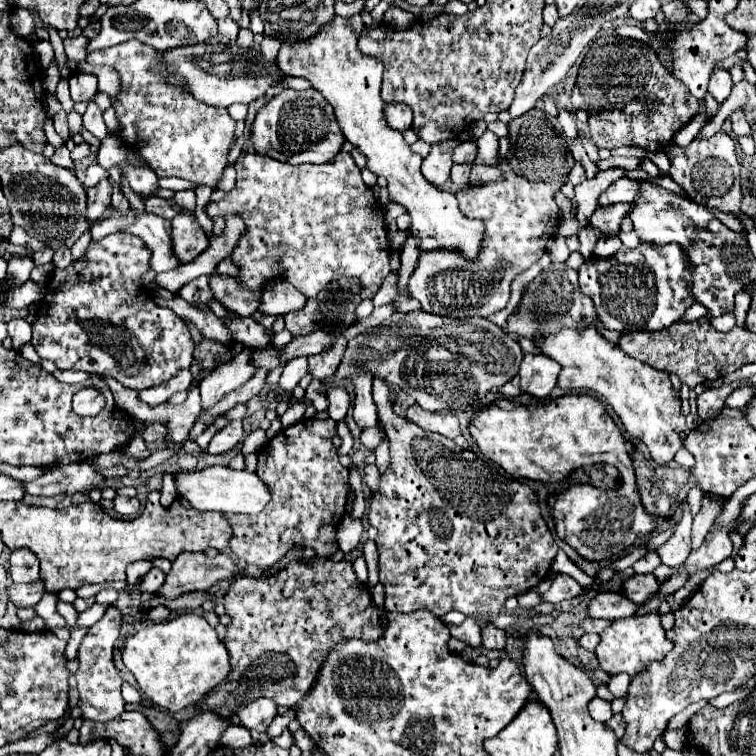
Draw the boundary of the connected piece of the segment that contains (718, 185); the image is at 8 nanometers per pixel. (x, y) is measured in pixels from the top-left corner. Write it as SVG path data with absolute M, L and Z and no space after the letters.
M717 133L711 139L695 139L687 147L675 147L669 153L669 159L673 169L673 181L679 183L693 201L713 205L723 213L741 213L741 169L737 161L735 141L729 135Z

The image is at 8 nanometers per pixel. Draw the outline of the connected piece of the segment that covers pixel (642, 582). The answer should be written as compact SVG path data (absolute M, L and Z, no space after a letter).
M635 573L627 577L627 581L623 583L623 591L627 599L631 599L637 605L643 605L649 597L653 597L659 591L659 581L653 573L645 573L645 575Z

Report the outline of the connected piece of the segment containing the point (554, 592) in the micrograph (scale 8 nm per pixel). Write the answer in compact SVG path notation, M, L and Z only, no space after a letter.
M559 573L559 579L553 581L553 585L547 589L547 593L541 595L541 601L559 603L559 601L563 601L563 599L571 599L571 597L579 595L581 591L583 591L581 585L579 585L573 577Z

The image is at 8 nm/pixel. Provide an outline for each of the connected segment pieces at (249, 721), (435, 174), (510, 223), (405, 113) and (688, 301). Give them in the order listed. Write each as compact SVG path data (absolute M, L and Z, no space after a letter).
M259 699L259 701L251 701L247 705L241 705L237 715L239 715L243 727L255 729L255 731L261 731L261 733L267 733L269 723L277 715L277 707L273 705L273 701Z
M447 139L447 141L441 141L441 143L435 143L431 147L431 153L425 157L423 161L423 177L435 185L435 187L443 187L449 183L451 179L451 167L453 167L453 161L451 161L451 153L453 149L459 145L457 139Z
M485 131L481 137L473 141L477 145L475 163L501 167L505 181L467 187L455 194L459 201L459 209L463 209L467 217L483 219L487 223L487 249L483 249L483 257L479 257L479 261L467 263L463 261L463 257L459 257L459 253L451 255L445 249L419 255L407 291L411 293L411 297L421 301L423 311L437 315L487 317L503 309L509 303L511 281L515 279L515 275L529 269L545 253L547 239L553 237L557 231L559 219L559 207L555 203L557 189L551 183L521 179L511 171L509 165L503 165L497 159L499 137L495 133Z
M385 103L383 113L385 113L389 127L393 127L397 131L405 131L405 129L411 127L413 113L411 113L409 105L405 105L405 103Z
M677 243L667 245L639 245L635 249L617 251L615 255L607 259L591 257L583 263L579 269L579 287L581 293L589 295L595 303L599 319L605 323L605 327L627 333L635 329L647 329L647 331L661 331L673 325L683 317L683 313L695 303L693 291L691 291L691 269L685 251Z

